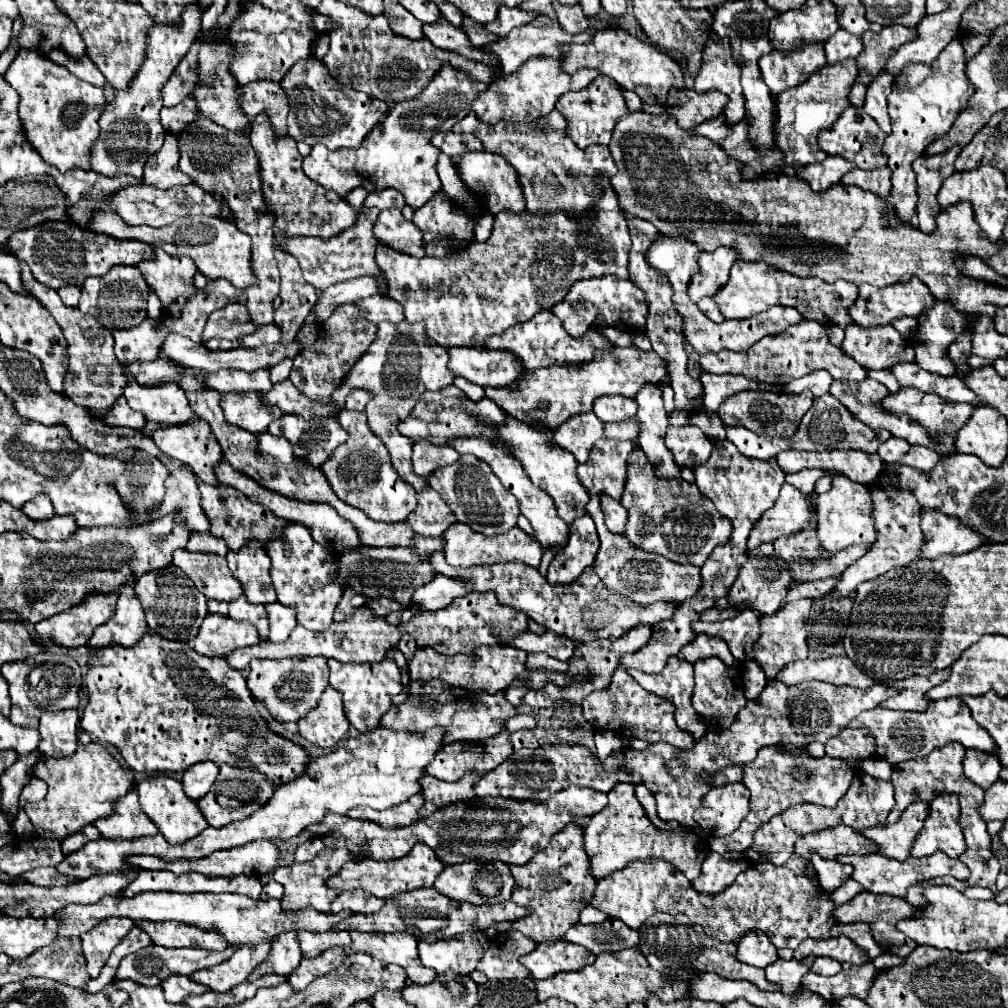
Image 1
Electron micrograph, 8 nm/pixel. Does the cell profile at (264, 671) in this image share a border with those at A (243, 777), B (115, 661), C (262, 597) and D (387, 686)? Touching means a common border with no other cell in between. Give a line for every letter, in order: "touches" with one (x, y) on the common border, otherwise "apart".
A: apart
B: touches (249, 689)
C: apart
D: touches (328, 671)

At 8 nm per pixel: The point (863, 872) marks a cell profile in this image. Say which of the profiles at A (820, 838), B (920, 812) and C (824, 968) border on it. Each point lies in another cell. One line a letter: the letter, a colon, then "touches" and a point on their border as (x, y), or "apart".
A: touches (857, 854)
B: touches (893, 858)
C: apart

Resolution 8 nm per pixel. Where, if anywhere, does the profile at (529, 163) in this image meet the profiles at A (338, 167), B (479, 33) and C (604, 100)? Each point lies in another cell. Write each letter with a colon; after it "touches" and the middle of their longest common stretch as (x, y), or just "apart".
A: touches (461, 119)
B: apart
C: touches (570, 136)

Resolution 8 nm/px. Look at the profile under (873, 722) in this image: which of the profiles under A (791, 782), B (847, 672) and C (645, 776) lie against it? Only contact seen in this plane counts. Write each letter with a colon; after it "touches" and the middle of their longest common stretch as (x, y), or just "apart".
A: apart
B: apart
C: touches (861, 712)

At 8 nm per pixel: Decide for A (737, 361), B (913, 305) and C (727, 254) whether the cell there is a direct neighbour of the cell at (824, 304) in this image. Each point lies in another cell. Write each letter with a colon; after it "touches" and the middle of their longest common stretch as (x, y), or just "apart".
A: touches (815, 320)
B: touches (851, 305)
C: touches (728, 278)

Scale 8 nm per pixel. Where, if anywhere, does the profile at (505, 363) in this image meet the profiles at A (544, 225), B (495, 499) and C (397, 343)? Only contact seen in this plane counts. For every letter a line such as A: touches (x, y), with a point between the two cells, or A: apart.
A: touches (466, 347)
B: apart
C: touches (448, 363)

